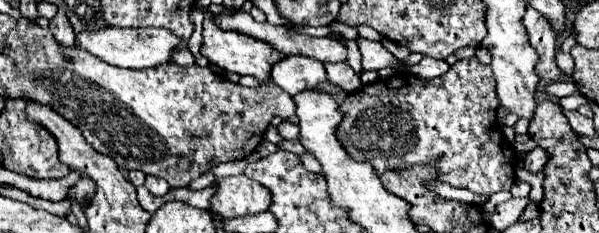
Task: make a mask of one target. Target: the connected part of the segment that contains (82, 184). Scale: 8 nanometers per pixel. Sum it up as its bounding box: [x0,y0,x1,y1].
[70,178,96,204]

